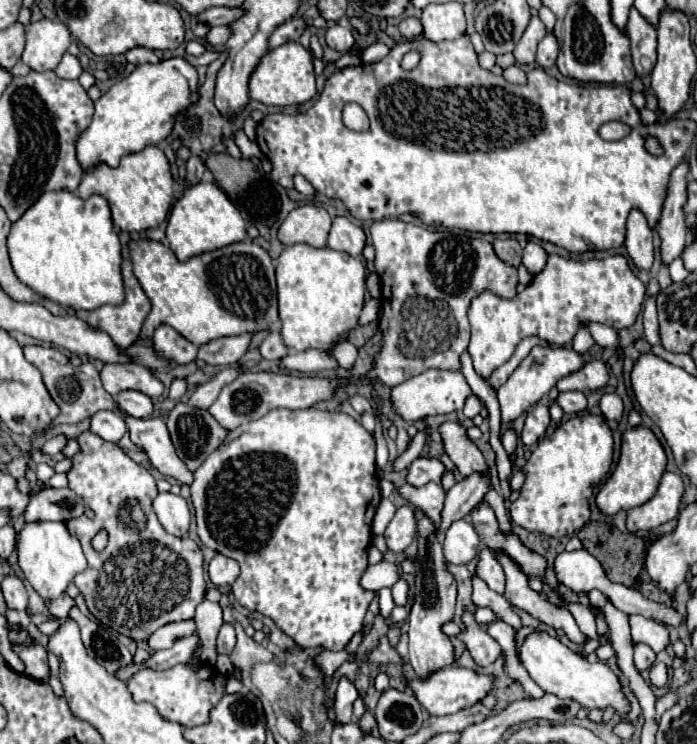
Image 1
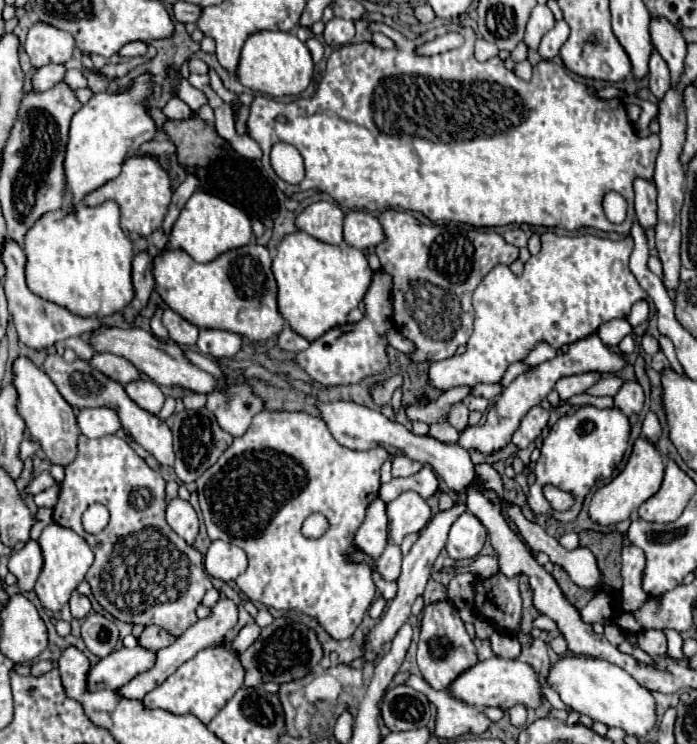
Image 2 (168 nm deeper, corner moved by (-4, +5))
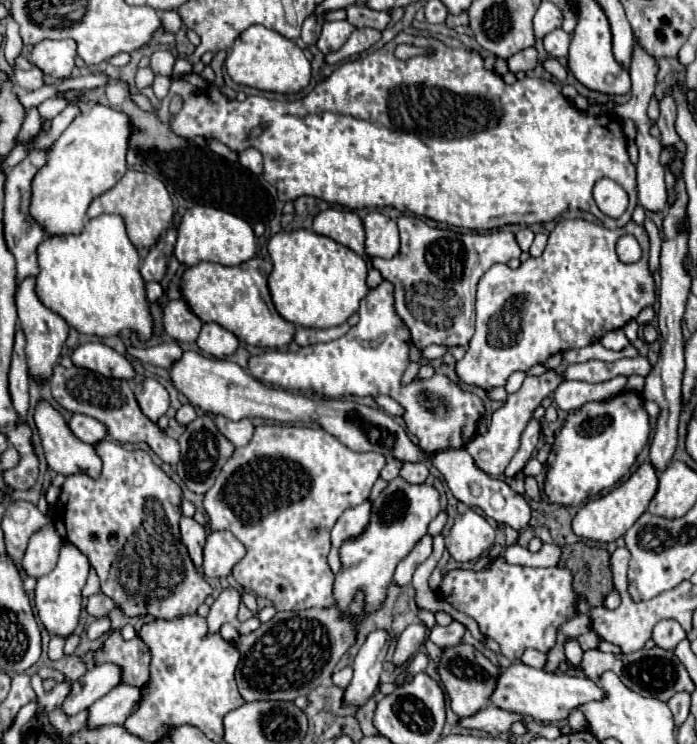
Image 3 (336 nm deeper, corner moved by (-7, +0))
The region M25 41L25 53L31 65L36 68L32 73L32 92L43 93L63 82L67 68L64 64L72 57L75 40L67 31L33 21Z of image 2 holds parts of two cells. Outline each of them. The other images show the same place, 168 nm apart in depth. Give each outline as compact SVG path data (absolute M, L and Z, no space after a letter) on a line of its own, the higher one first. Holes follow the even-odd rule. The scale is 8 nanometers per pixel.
M33 21L25 41L25 53L30 58L33 68L50 63L66 64L72 57L75 40L67 31Z
M50 63L42 67L37 67L32 73L32 92L43 93L56 86L57 83L63 82L64 74L67 68L64 64Z

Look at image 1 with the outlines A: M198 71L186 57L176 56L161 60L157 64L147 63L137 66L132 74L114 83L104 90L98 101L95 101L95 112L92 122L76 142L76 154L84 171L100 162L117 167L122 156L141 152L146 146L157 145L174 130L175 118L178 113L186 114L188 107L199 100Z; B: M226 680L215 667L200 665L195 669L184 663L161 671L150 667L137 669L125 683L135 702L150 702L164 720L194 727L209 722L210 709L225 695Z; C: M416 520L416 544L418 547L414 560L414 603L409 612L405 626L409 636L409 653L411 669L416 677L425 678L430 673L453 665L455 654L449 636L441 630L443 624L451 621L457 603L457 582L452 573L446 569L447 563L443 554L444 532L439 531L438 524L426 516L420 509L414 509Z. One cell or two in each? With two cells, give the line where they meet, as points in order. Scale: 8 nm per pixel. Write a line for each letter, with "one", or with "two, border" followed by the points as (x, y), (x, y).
A: one
B: one
C: one

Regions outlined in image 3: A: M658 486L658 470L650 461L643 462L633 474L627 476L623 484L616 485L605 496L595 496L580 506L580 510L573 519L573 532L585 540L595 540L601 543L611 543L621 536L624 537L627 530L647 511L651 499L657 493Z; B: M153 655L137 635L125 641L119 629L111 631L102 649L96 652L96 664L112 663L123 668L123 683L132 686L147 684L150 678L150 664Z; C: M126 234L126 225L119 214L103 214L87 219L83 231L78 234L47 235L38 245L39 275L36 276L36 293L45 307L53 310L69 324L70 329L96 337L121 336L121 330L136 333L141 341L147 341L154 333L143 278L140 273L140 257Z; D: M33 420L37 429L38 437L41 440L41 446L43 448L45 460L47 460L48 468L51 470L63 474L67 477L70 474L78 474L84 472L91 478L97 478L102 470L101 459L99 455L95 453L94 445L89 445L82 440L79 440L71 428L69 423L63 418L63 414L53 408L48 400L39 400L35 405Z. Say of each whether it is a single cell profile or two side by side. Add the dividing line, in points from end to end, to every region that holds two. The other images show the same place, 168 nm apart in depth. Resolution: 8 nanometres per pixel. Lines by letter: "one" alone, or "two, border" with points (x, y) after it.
A: one
B: one
C: one
D: one

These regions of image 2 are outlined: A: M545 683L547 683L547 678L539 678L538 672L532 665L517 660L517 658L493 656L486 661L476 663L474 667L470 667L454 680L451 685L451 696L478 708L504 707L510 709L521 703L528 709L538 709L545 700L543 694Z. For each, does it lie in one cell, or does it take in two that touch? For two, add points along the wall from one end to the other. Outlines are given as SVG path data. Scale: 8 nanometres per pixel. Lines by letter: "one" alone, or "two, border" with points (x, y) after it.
A: one

